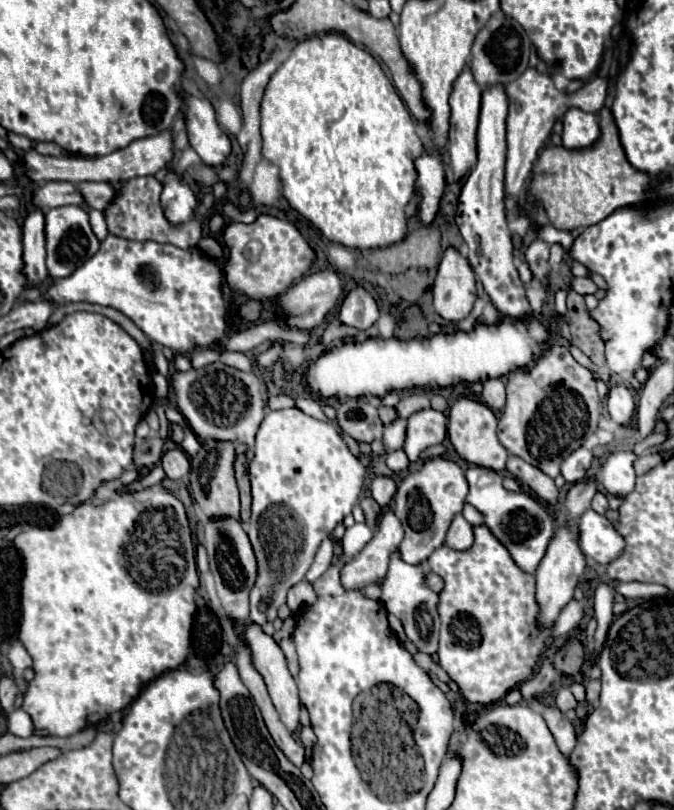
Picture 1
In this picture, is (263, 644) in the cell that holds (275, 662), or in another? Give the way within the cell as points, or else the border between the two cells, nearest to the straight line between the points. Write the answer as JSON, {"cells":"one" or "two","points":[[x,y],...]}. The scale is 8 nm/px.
{"cells":"one","points":[[271,653]]}

